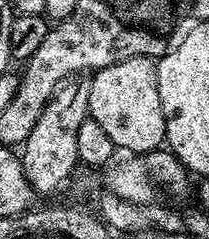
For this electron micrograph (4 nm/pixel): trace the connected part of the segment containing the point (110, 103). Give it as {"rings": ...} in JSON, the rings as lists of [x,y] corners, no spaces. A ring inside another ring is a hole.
{"rings":[[[149,57],[121,59],[121,63],[94,70],[91,85],[86,86],[90,120],[97,122],[108,133],[116,150],[128,149],[126,152],[131,155],[151,153],[167,140],[155,67],[156,62]]]}

